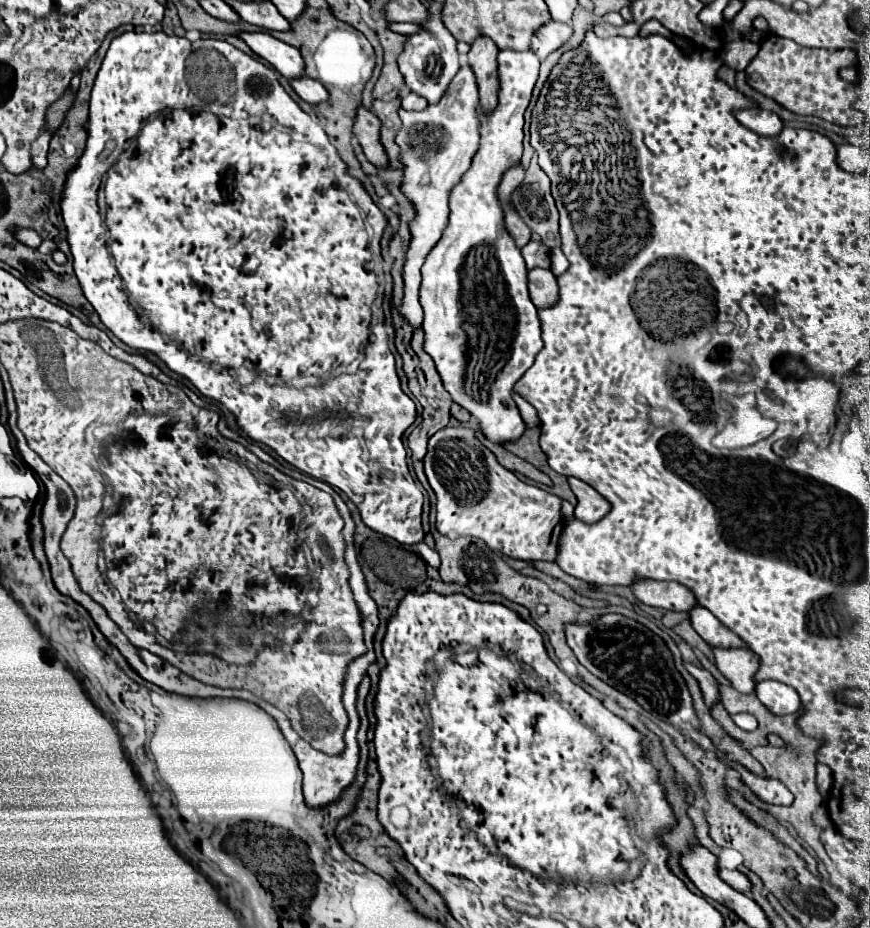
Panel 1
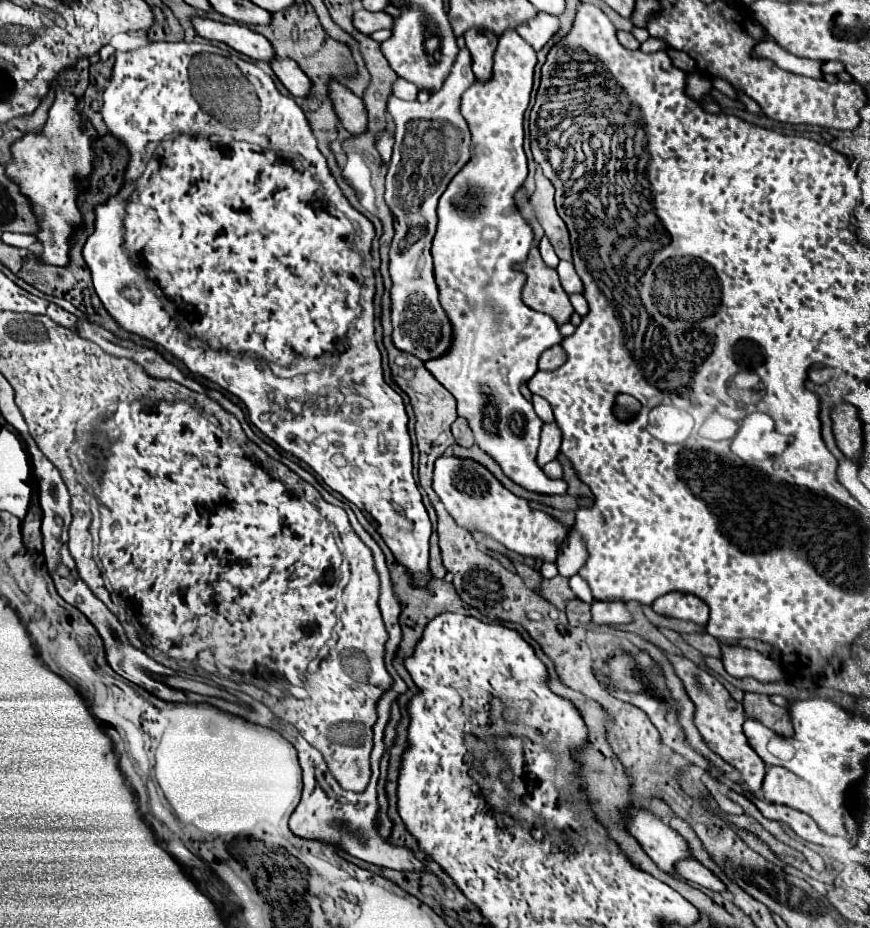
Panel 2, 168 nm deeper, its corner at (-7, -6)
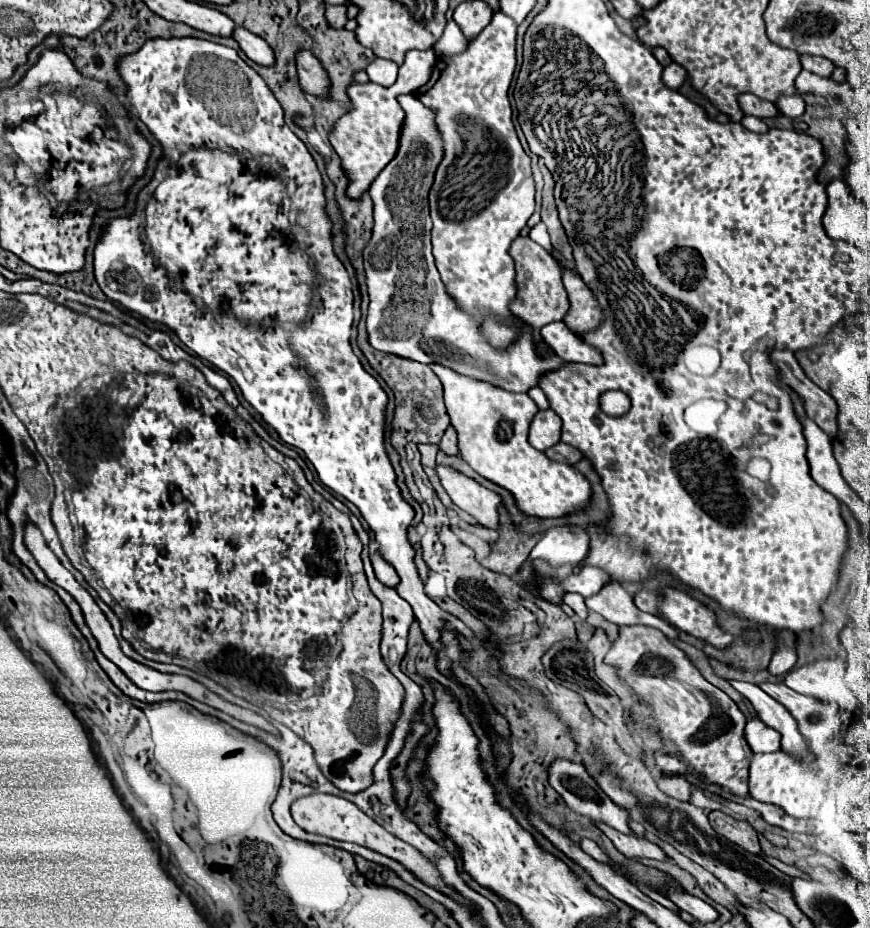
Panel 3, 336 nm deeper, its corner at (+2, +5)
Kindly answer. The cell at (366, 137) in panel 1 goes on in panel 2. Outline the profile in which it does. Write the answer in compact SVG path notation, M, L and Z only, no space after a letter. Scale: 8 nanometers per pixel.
M330 79L330 101L332 107L348 133L358 133L366 129L366 109L360 97L356 97L348 87L344 87L338 79Z

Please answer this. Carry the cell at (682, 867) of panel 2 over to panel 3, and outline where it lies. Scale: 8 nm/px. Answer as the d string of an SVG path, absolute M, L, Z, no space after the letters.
M597 824L597 826L607 834L607 838L615 844L615 848L617 848L621 854L625 854L627 858L653 858L653 860L661 860L663 850L661 850L657 844L649 842L647 838L625 836L625 834L613 830L613 828L607 826L607 824Z

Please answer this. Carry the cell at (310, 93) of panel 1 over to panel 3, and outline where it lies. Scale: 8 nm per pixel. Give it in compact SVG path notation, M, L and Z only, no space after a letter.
M237 26L233 32L233 38L239 42L239 46L247 54L247 58L251 58L253 62L257 62L261 66L275 64L273 48L267 48L267 44L265 44L265 40L261 40L261 36L253 36L253 32Z

